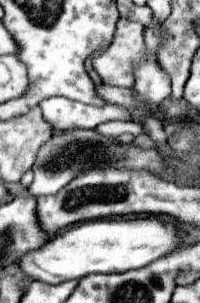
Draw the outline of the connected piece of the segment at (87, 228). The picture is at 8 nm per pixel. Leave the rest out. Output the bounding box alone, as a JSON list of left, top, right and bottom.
[17,218,181,284]

